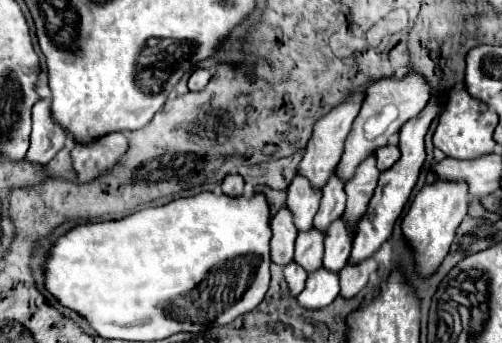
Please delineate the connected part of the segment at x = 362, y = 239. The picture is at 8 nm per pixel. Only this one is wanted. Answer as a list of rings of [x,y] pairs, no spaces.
[[[433,99],[431,103],[427,103],[427,107],[417,117],[409,119],[403,125],[403,129],[399,131],[399,151],[401,151],[401,157],[399,157],[399,161],[393,167],[389,167],[389,171],[379,175],[377,189],[375,189],[373,199],[369,203],[369,211],[359,221],[357,235],[353,239],[353,249],[351,249],[351,255],[349,255],[349,263],[361,263],[361,259],[369,259],[381,247],[381,243],[389,239],[395,221],[401,215],[401,211],[403,211],[403,207],[405,207],[405,203],[407,203],[407,199],[411,195],[411,189],[417,183],[419,169],[421,169],[421,165],[425,161],[425,143],[423,143],[423,139],[425,139],[425,133],[427,133],[431,121],[437,117],[437,113],[439,113],[439,105]]]

